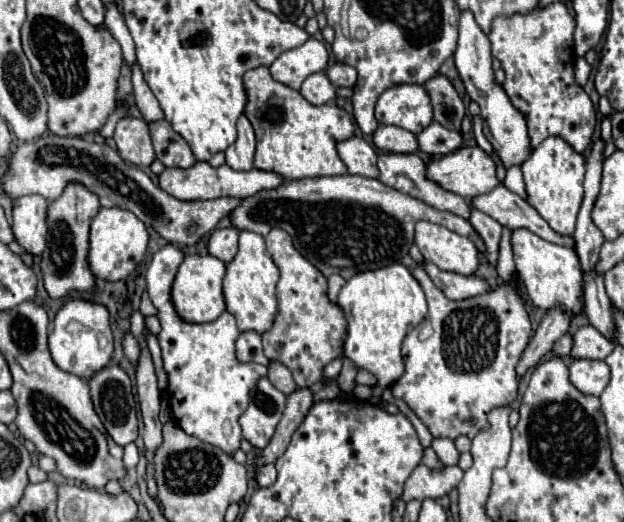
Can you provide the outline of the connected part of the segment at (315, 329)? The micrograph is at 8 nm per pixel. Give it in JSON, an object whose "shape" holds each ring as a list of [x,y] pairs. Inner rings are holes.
{"shape":[[[273,228],[265,236],[265,242],[273,262],[281,270],[281,278],[277,282],[279,312],[273,328],[263,334],[263,352],[269,360],[285,364],[297,386],[313,386],[323,378],[323,366],[339,358],[347,320],[343,310],[327,300],[327,278],[293,248],[291,236],[285,230]]]}

